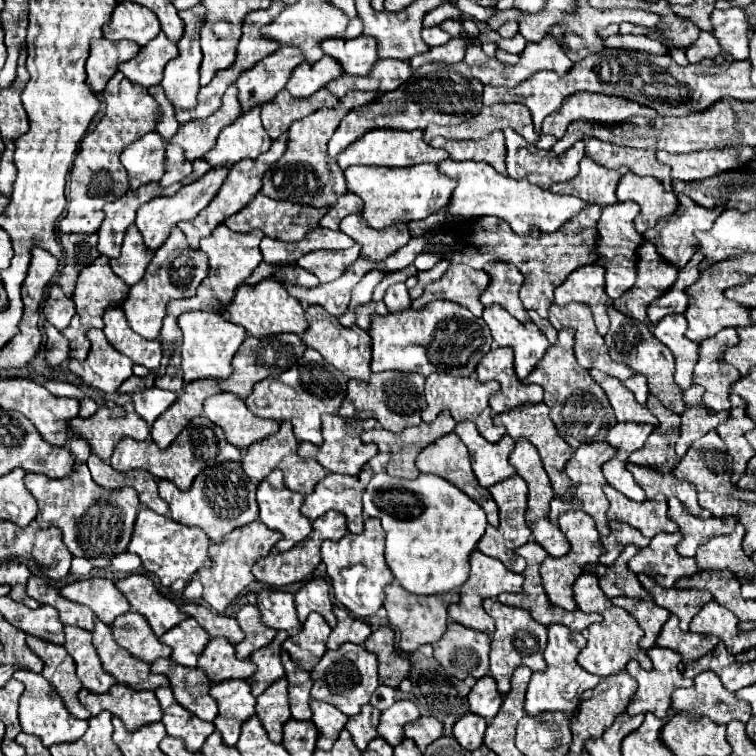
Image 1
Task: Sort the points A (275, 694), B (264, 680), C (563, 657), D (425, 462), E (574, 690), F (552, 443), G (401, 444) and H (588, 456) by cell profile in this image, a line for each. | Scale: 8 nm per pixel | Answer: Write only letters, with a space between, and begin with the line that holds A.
A
B
C E
D
F
G
H

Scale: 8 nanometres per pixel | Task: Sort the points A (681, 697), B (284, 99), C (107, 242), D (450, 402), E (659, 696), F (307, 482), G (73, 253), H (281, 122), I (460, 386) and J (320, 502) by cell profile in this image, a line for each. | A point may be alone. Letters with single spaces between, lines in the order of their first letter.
A
B H
C
D I
E
F
G
J

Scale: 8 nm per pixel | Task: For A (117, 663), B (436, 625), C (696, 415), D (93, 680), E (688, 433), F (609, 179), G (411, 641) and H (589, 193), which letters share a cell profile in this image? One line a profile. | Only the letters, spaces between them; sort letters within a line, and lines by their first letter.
A
B G
C E
D
F H

